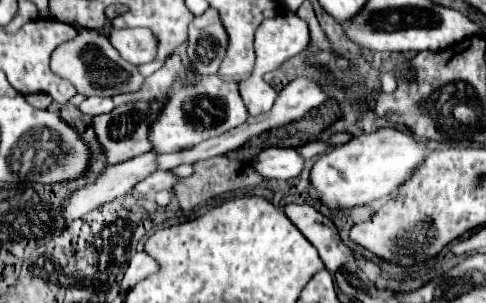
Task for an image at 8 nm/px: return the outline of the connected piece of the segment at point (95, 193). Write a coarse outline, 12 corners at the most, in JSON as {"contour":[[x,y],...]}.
{"contour":[[154,153],[104,167],[64,207],[70,221],[126,195],[156,171]]}

